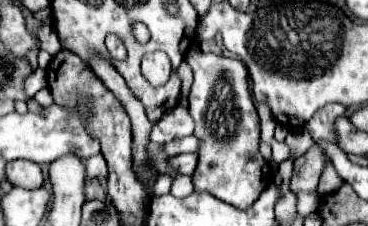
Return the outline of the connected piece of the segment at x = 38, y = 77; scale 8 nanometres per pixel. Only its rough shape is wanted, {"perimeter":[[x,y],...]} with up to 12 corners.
{"perimeter":[[37,68],[25,82],[25,96],[33,98],[47,86],[45,70]]}

